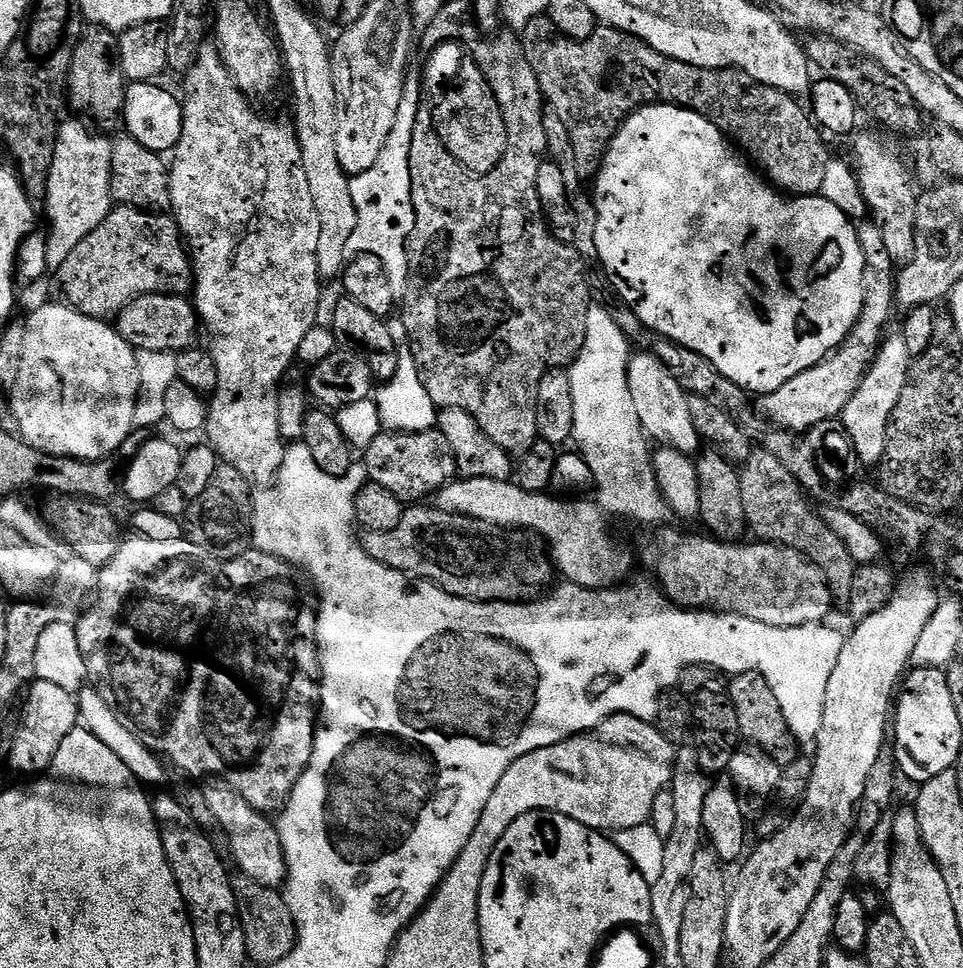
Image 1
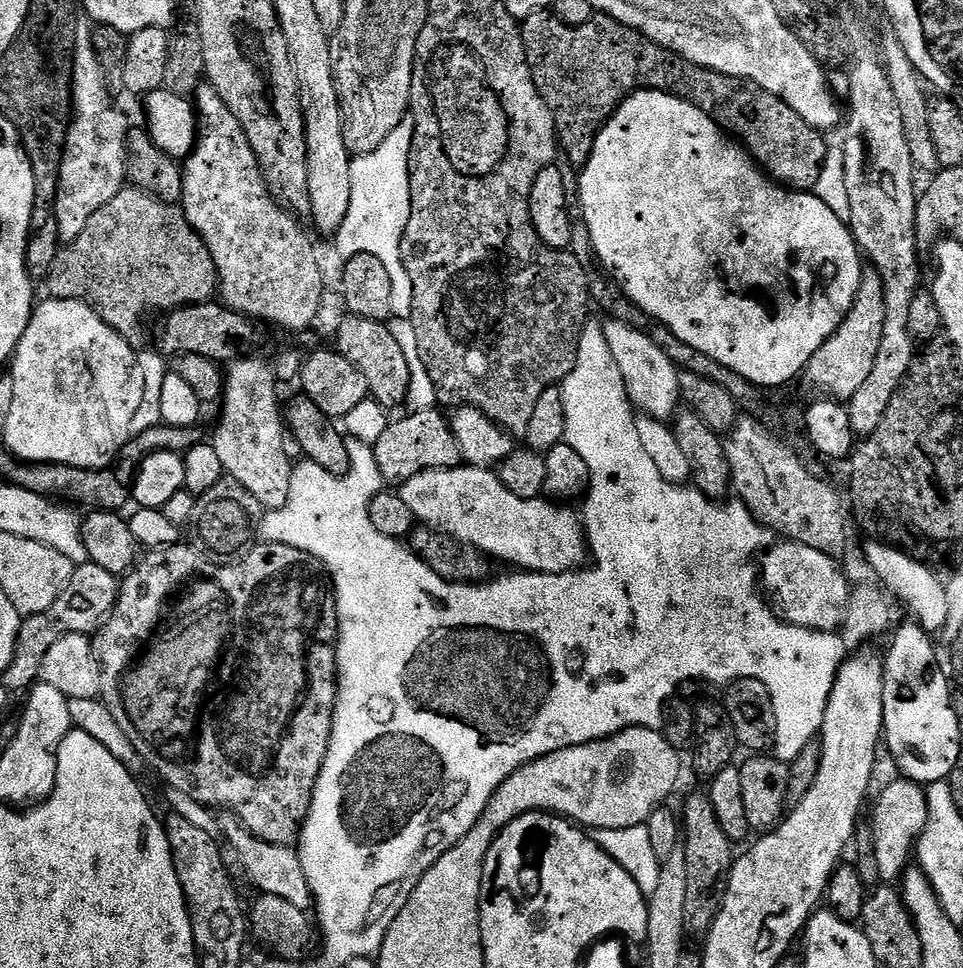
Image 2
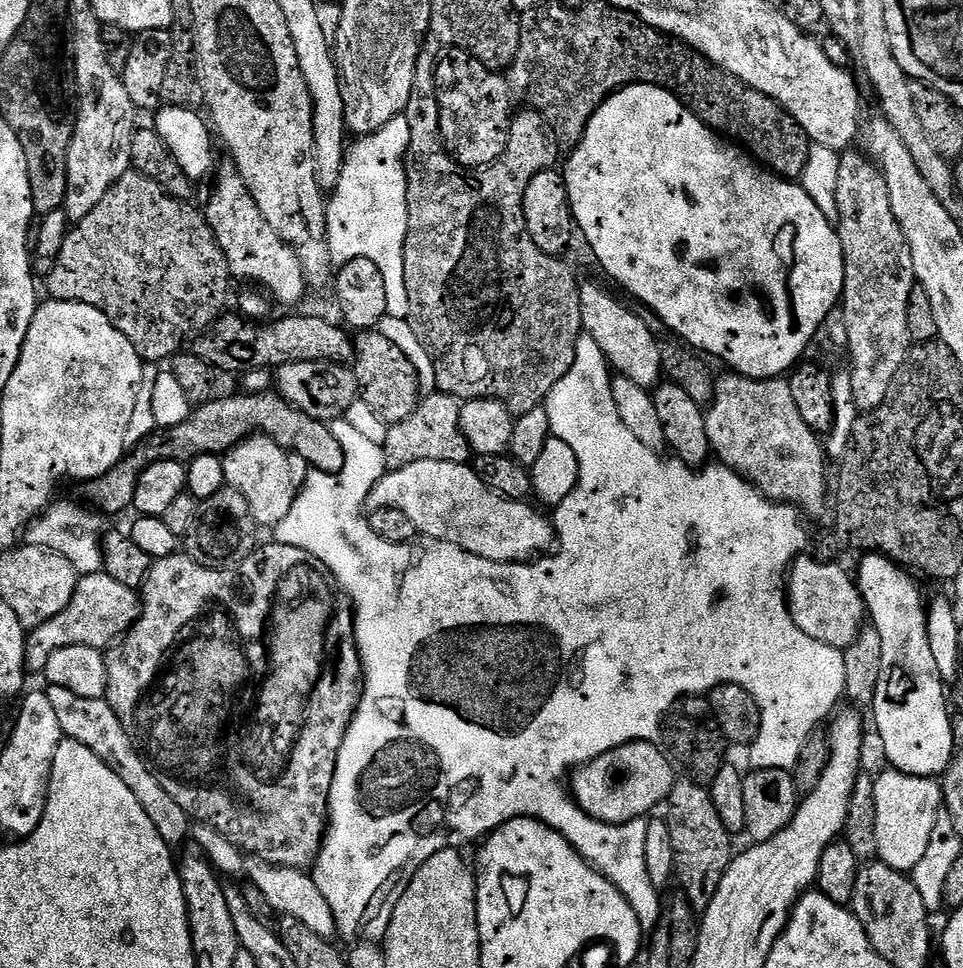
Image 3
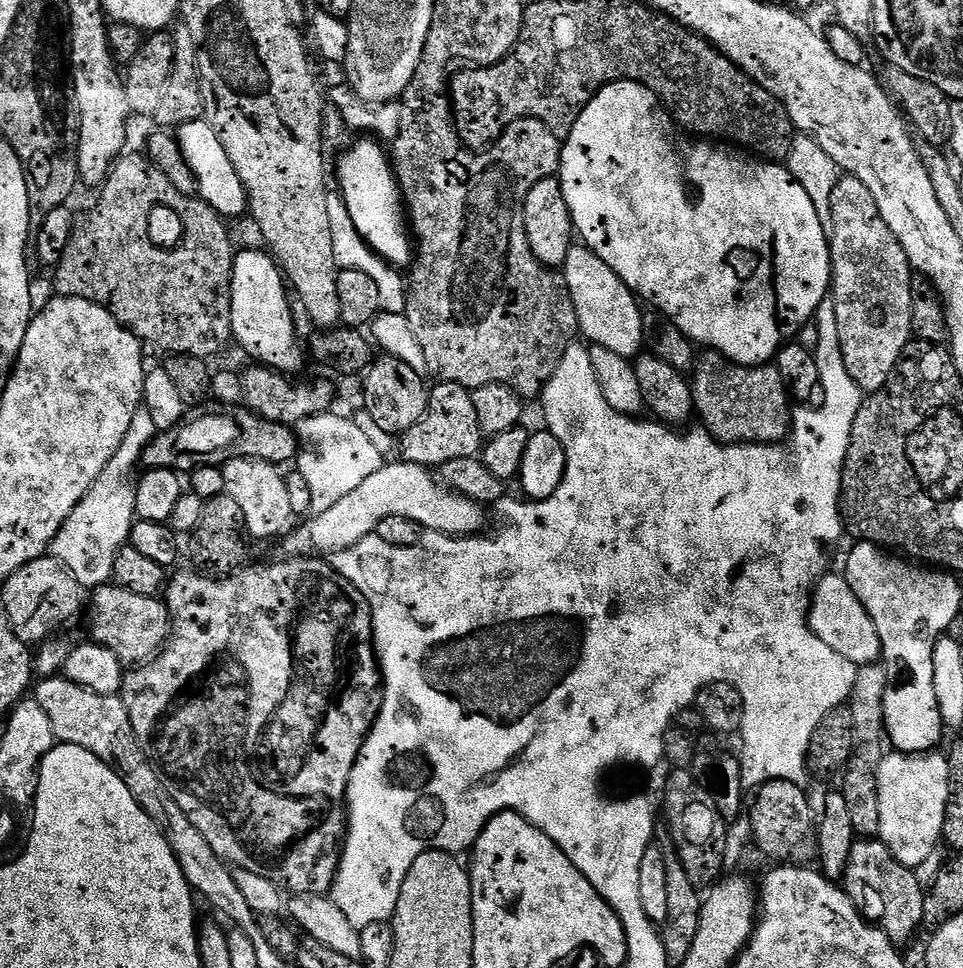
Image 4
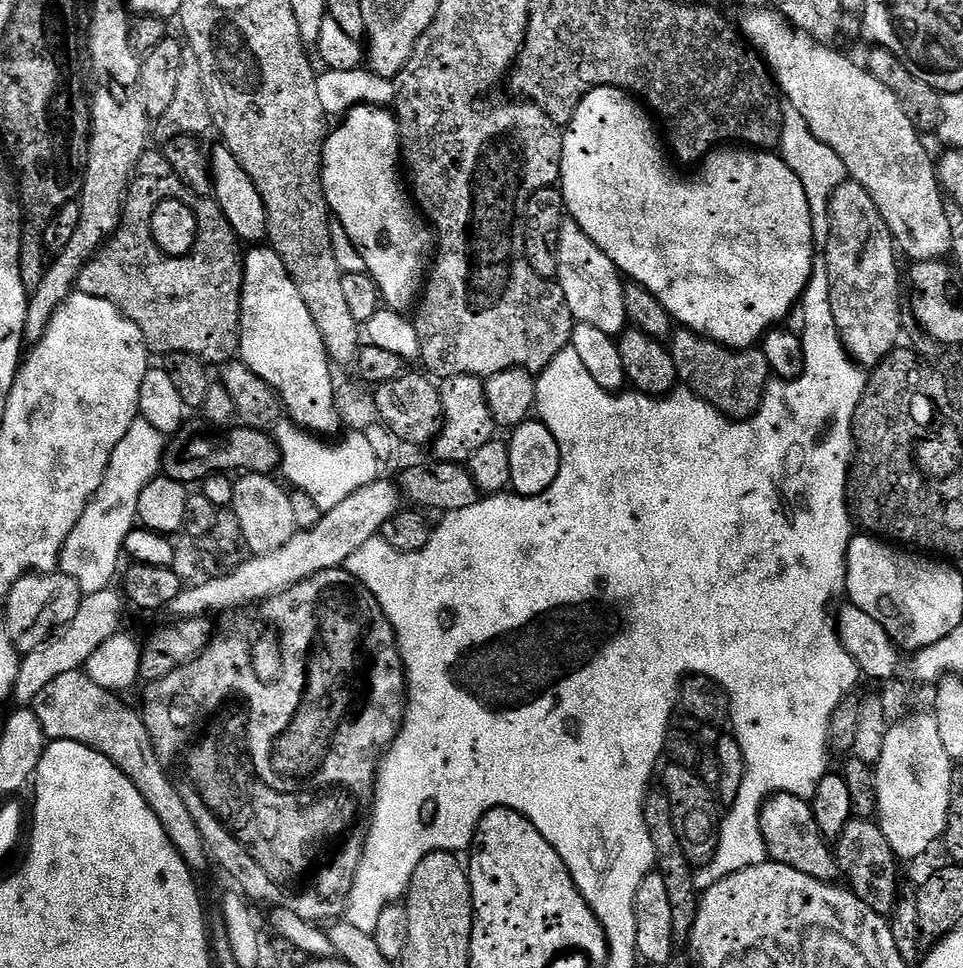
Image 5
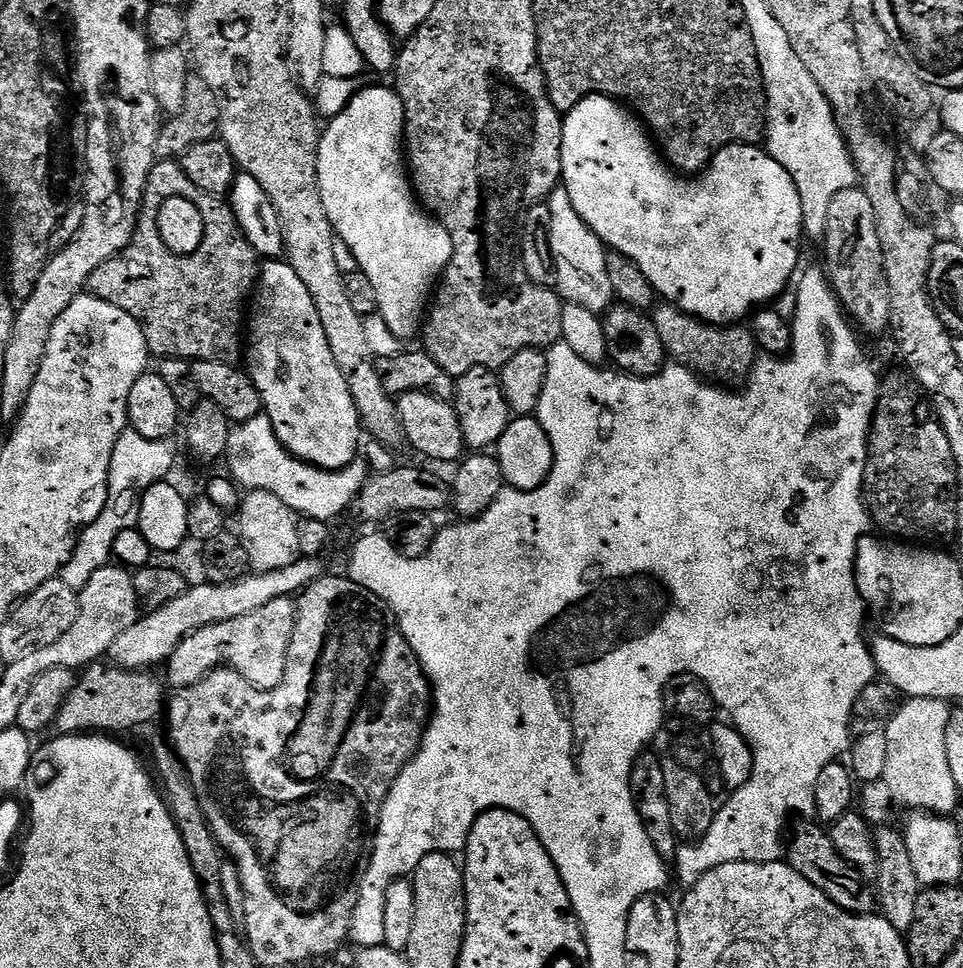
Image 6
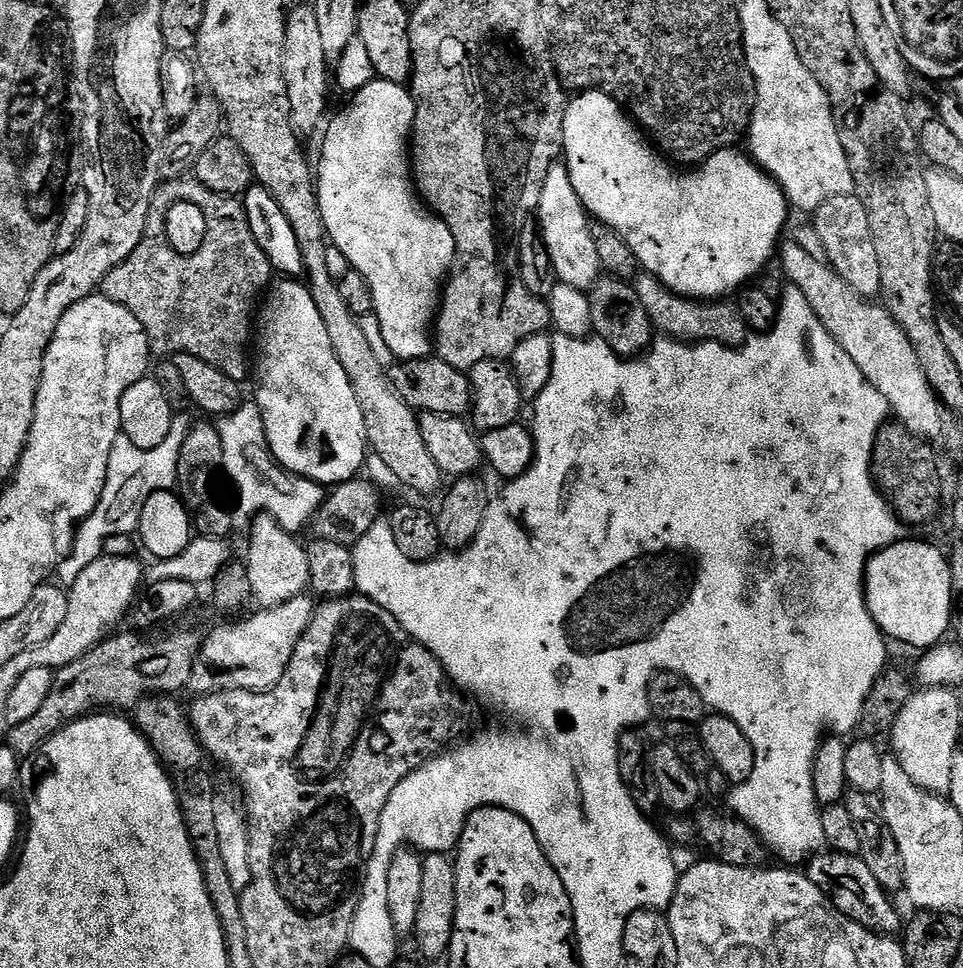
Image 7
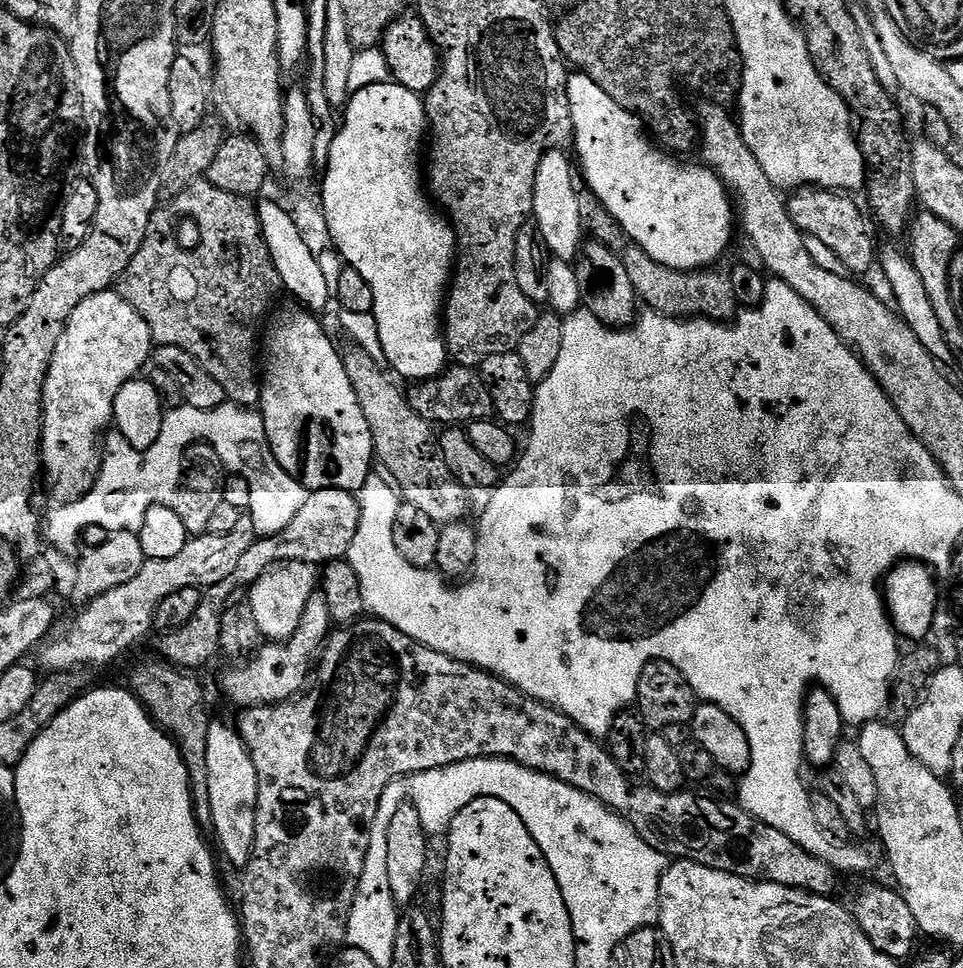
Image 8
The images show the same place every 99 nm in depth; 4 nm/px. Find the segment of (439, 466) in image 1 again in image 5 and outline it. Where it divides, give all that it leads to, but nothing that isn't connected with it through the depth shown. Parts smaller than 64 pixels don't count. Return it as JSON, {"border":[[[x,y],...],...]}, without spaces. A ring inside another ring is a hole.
{"border":[[[445,376],[439,381],[440,401],[442,402],[442,414],[444,425],[437,434],[430,451],[435,459],[442,464],[467,465],[474,453],[486,442],[490,442],[498,432],[496,420],[490,414],[490,406],[486,402],[486,390],[484,380],[479,376]]]}

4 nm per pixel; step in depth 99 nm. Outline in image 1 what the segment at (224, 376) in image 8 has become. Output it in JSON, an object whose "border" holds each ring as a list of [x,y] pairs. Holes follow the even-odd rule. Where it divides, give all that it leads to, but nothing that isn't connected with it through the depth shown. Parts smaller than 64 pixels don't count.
{"border":[[[130,204],[113,207],[111,214],[78,242],[70,258],[55,269],[54,276],[60,279],[63,299],[71,307],[102,321],[119,316],[127,304],[140,296],[155,292],[184,294],[194,284],[190,253],[175,219]]]}

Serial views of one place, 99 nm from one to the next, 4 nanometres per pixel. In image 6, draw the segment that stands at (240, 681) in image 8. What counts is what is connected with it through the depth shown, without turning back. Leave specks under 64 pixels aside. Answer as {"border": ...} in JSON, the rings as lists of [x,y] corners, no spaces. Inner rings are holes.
{"border":[[[283,596],[274,598],[274,602],[266,602],[266,606],[258,610],[250,610],[250,614],[242,614],[242,618],[230,618],[226,622],[202,626],[182,638],[182,642],[178,642],[170,654],[166,661],[167,683],[173,689],[185,688],[214,669],[227,666],[242,674],[242,678],[246,678],[246,682],[256,688],[278,686],[286,674],[286,658],[295,621],[296,607],[289,597]]]}

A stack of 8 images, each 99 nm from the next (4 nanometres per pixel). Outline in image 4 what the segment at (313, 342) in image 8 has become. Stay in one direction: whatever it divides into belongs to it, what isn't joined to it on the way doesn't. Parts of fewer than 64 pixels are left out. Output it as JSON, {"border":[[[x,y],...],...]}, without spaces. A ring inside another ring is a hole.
{"border":[[[267,251],[240,252],[232,257],[232,301],[230,302],[230,318],[232,319],[232,339],[248,356],[253,356],[257,365],[272,368],[275,372],[285,374],[300,374],[304,368],[306,352],[300,349],[296,341],[296,320],[292,317],[292,304],[290,288],[286,277],[280,271],[279,264],[272,259]]]}

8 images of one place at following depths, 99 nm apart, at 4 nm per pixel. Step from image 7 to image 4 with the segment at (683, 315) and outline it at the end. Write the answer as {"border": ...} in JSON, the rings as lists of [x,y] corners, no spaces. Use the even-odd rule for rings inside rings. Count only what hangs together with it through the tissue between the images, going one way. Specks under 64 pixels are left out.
{"border":[[[731,362],[719,363],[720,364],[700,364],[696,368],[696,373],[691,373],[690,376],[690,383],[692,385],[692,406],[698,420],[700,416],[701,421],[699,420],[699,423],[702,425],[704,431],[711,434],[712,437],[720,441],[721,444],[775,444],[783,441],[790,432],[790,407],[788,408],[790,388],[789,385],[785,384],[782,374],[776,369],[775,363],[755,364],[752,368],[748,368],[744,364],[733,364]]]}

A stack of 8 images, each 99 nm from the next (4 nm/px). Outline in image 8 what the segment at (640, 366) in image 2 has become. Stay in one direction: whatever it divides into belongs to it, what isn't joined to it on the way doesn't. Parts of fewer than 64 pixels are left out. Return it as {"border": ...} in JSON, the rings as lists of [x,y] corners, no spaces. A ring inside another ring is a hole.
{"border":[[[553,150],[545,153],[542,158],[538,174],[534,178],[532,216],[540,229],[540,239],[544,241],[545,249],[557,260],[572,262],[579,256],[582,247],[582,225],[578,218],[578,189],[574,186],[574,164],[570,156],[568,161],[566,153],[564,150]]]}

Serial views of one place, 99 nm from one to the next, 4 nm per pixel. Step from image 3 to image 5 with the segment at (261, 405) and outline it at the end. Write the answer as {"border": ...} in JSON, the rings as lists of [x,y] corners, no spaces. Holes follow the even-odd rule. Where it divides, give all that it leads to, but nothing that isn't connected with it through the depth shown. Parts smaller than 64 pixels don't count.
{"border":[[[185,426],[167,441],[164,450],[163,475],[176,480],[185,486],[196,486],[207,478],[217,474],[247,474],[256,468],[269,468],[275,473],[280,468],[280,447],[267,431],[258,428],[236,426],[231,429],[232,437],[228,434],[212,434],[216,436],[199,436],[191,426]]]}

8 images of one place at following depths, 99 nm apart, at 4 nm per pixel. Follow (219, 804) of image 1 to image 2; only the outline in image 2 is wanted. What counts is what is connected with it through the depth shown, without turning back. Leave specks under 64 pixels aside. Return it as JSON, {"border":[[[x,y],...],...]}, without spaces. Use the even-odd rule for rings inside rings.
{"border":[[[221,815],[219,821],[227,847],[238,850],[242,863],[246,866],[248,880],[257,888],[257,893],[274,894],[274,898],[283,898],[285,902],[291,902],[293,906],[305,910],[313,907],[312,891],[306,882],[306,874],[302,874],[302,864],[295,847],[262,842],[262,838],[258,838],[249,828],[245,828],[235,815]]]}

